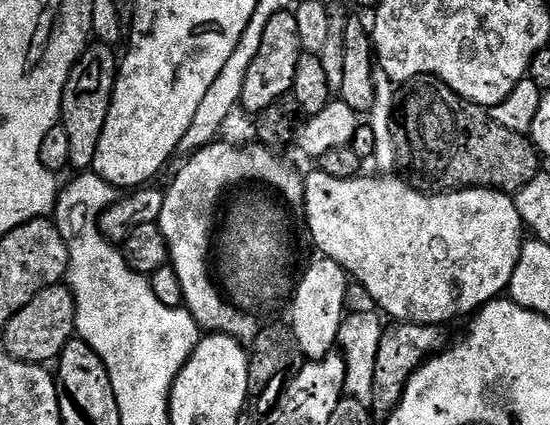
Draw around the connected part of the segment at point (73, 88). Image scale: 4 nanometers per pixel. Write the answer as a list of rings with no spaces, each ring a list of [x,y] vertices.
[[[99,43],[89,44],[84,54],[73,65],[66,87],[62,91],[59,124],[63,125],[67,137],[70,138],[70,159],[68,163],[76,171],[91,170],[94,159],[98,155],[98,139],[102,139],[102,127],[106,127],[106,115],[110,111],[112,92],[118,76],[118,57],[115,57],[112,53],[115,53],[113,46]]]

